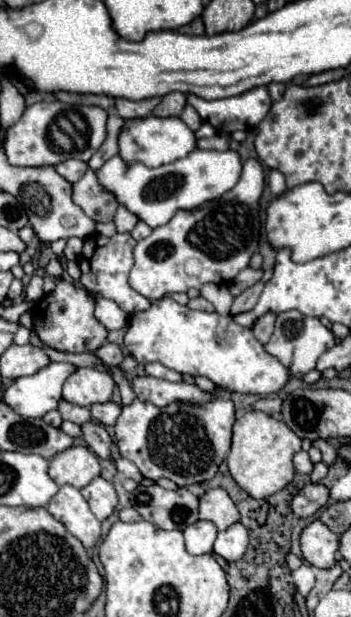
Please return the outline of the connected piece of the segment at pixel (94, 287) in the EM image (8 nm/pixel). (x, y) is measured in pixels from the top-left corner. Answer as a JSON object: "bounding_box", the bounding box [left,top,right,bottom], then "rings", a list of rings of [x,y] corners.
{"bounding_box":[79,233,151,315],"rings":[[[129,233],[123,235],[113,235],[113,237],[103,237],[103,235],[93,235],[87,239],[87,255],[79,257],[79,267],[81,267],[81,283],[83,287],[93,295],[93,297],[105,297],[115,301],[125,313],[133,315],[135,311],[145,311],[151,307],[151,301],[145,299],[141,293],[131,289],[127,283],[129,271],[133,267],[133,247],[135,239]]]}

